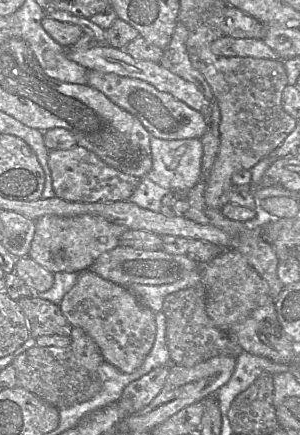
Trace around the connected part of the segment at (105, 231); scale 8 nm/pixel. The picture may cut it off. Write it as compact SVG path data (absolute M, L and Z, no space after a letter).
M43 216L35 221L35 232L28 256L52 273L79 273L87 270L104 252L119 244L120 236L129 229L99 216Z

